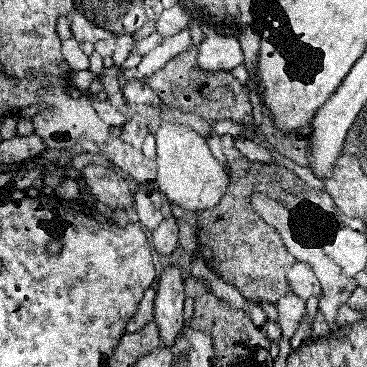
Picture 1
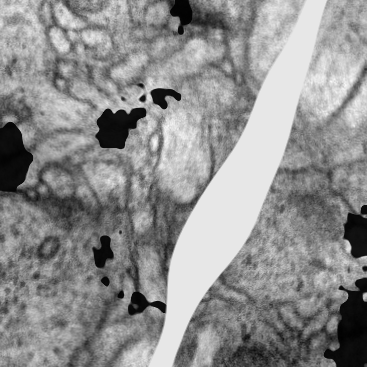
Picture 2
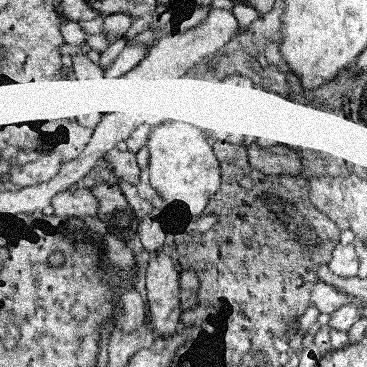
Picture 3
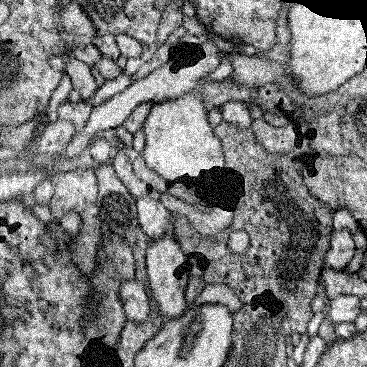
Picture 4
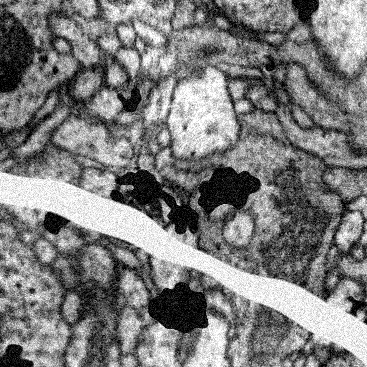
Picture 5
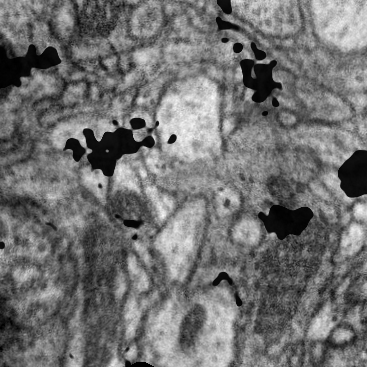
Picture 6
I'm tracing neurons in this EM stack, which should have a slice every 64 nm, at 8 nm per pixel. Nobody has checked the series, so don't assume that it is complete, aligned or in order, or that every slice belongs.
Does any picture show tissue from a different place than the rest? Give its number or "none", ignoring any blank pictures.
none

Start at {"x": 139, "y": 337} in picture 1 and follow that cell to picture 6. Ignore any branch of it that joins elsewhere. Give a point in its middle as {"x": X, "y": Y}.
{"x": 136, "y": 304}

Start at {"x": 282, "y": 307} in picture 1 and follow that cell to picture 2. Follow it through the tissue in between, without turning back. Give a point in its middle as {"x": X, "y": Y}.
{"x": 309, "y": 307}

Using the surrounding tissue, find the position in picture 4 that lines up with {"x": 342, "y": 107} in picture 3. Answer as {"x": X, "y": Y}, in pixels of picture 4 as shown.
{"x": 335, "y": 122}

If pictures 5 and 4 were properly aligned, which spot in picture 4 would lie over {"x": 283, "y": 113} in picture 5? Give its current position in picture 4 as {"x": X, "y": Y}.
{"x": 262, "y": 120}

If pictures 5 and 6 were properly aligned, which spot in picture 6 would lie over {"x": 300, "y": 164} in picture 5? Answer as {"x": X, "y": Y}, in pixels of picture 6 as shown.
{"x": 289, "y": 166}

